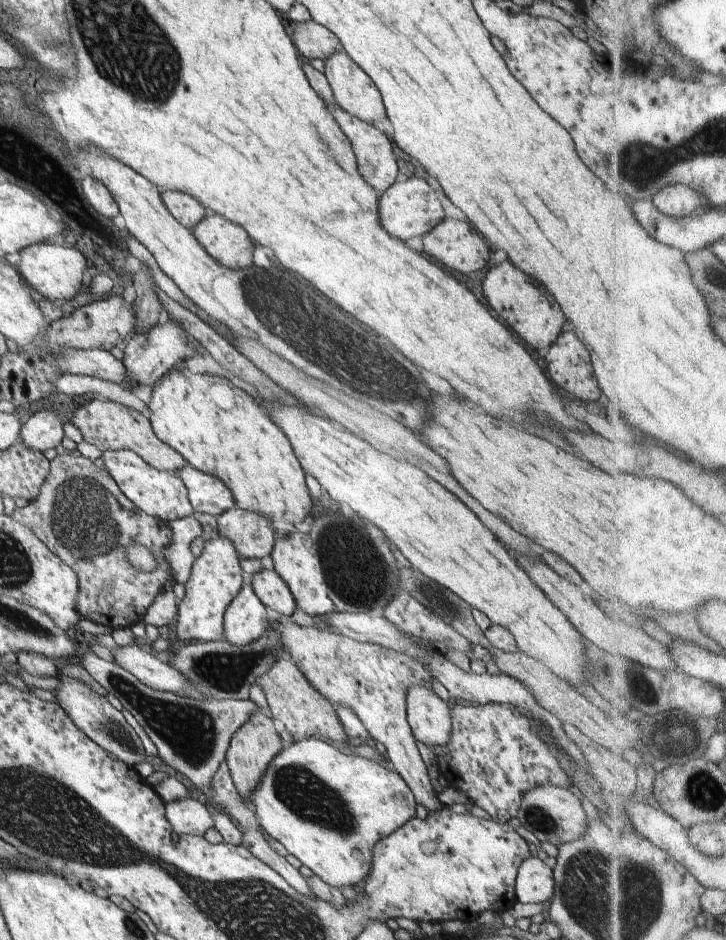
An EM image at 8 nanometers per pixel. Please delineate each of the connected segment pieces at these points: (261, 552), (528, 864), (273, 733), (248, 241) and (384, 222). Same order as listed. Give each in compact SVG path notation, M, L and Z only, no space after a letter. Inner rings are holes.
M235 506L217 517L220 537L228 539L240 557L270 556L276 539L268 517Z
M528 857L515 878L515 893L520 902L546 902L551 900L555 885L553 870L542 859Z
M260 710L254 711L248 721L243 724L232 736L225 761L229 766L229 771L236 785L237 791L241 797L250 806L251 799L249 796L255 791L256 785L259 783L261 776L264 774L266 767L269 766L271 760L282 750L282 740L272 723L272 719Z
M220 215L208 216L192 232L207 254L226 268L253 266L255 242L240 225Z
M410 176L406 182L395 182L379 195L378 202L381 227L391 237L396 236L404 242L424 236L445 219L444 208L436 197L436 192L422 177Z

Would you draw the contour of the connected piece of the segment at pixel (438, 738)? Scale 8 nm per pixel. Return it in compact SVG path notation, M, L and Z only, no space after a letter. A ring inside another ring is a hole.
M411 686L407 692L407 721L416 740L426 746L443 747L449 743L452 734L451 706L428 687Z

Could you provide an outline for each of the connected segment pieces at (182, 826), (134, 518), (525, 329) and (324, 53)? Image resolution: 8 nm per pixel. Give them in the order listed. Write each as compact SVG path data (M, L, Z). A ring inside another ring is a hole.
M194 798L168 801L165 803L165 815L176 834L203 836L210 828L215 828L213 814L206 805Z
M65 451L62 455L56 455L54 460L50 461L50 470L46 480L41 486L38 500L30 501L25 507L16 507L12 512L12 517L16 522L28 527L47 547L52 548L54 554L66 556L70 550L74 558L60 558L63 560L79 578L79 589L77 594L77 611L82 618L93 622L102 623L114 630L124 630L129 626L138 623L145 615L146 609L152 601L163 591L163 586L171 581L171 571L167 562L163 559L161 552L168 546L171 539L171 532L167 522L146 514L141 508L138 508L128 497L120 490L116 481L108 474L105 467L98 467L94 461L81 456L74 456L73 452ZM50 488L54 488L54 508L50 514ZM44 528L52 530L54 542L48 544L48 538L44 536ZM131 542L136 542L145 546L156 556L157 565L150 571L144 572L134 568L127 559L125 548Z
M509 260L489 270L482 282L482 292L490 308L496 310L498 316L502 316L502 320L508 324L508 328L512 328L512 332L516 332L534 350L548 348L553 343L552 340L556 340L556 336L562 332L564 314L560 306L544 288L540 288L530 276L514 268ZM550 298L552 298L552 310L550 310Z
M316 21L292 23L294 34L291 37L293 45L300 50L303 59L324 61L343 50L340 39L325 26Z

